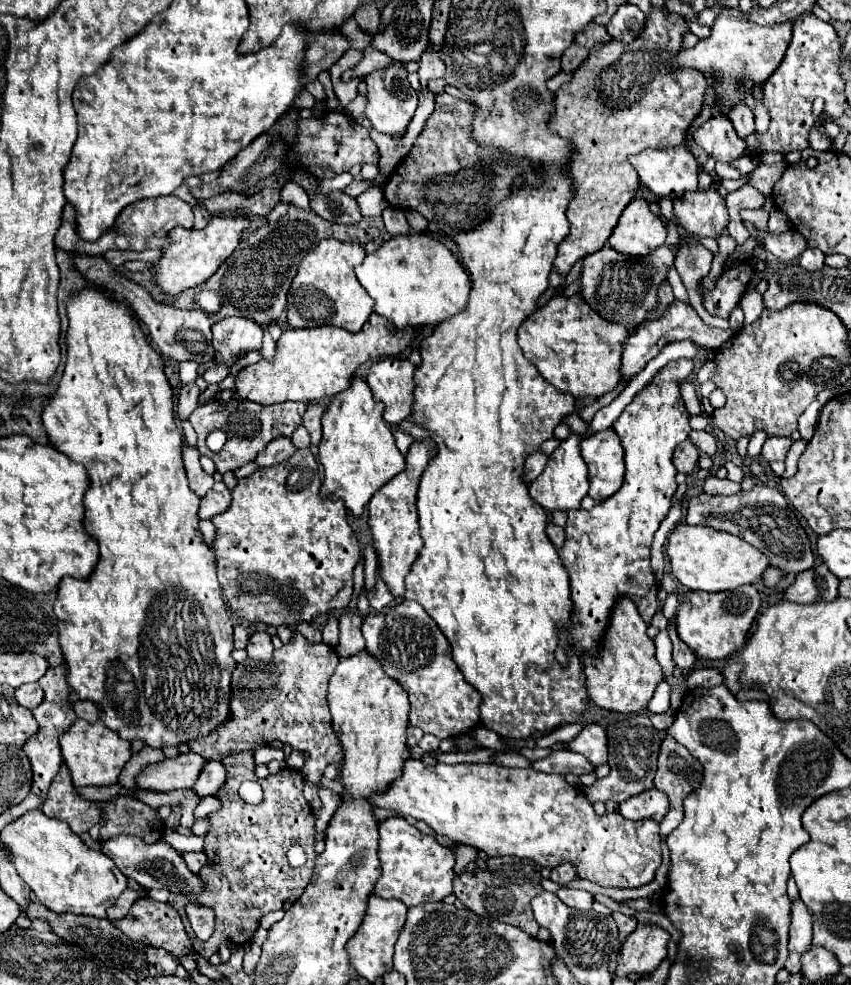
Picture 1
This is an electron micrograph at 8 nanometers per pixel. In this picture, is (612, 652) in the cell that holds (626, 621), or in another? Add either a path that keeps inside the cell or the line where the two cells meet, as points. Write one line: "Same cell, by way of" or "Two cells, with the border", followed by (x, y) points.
Same cell, by way of (613, 635)

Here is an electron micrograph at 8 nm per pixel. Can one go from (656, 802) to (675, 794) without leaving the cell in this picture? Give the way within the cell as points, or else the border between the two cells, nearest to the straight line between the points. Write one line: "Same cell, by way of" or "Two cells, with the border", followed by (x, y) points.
Two cells, with the border (654, 787), (657, 790), (663, 792), (663, 794), (666, 794), (666, 797), (668, 798), (670, 804), (669, 811), (667, 812), (665, 819), (660, 823)

